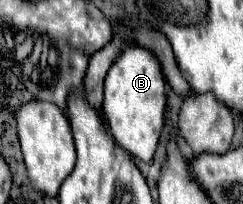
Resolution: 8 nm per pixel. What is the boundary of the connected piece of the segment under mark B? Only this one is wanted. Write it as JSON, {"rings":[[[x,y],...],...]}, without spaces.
{"rings":[[[128,47],[120,53],[120,57],[112,63],[106,81],[104,81],[104,103],[102,111],[110,125],[110,133],[114,141],[126,149],[132,157],[150,163],[156,145],[164,127],[164,113],[166,113],[166,89],[168,83],[164,79],[164,71],[156,55],[144,47]]]}

